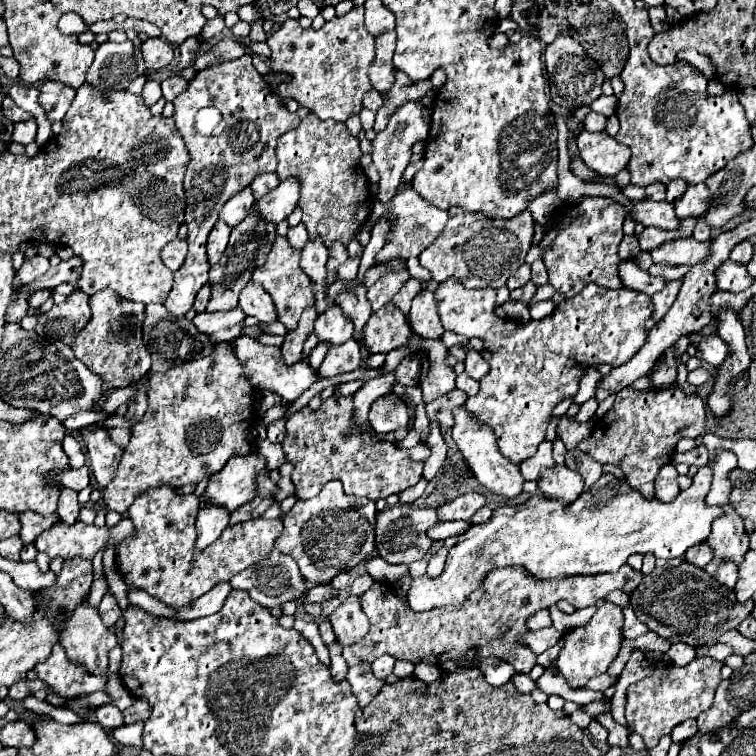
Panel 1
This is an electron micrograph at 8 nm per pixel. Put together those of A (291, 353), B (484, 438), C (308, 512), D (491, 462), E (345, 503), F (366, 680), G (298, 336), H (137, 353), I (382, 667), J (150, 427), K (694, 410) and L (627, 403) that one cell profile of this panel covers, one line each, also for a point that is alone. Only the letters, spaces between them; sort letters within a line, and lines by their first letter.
A G
B D
C E
F
H
I
J
K L

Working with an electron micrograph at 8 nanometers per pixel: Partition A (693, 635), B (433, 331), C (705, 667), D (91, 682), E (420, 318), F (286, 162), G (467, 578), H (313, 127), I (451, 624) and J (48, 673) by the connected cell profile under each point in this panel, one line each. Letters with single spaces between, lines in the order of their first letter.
A
B E
C
D J
F H
G
I

